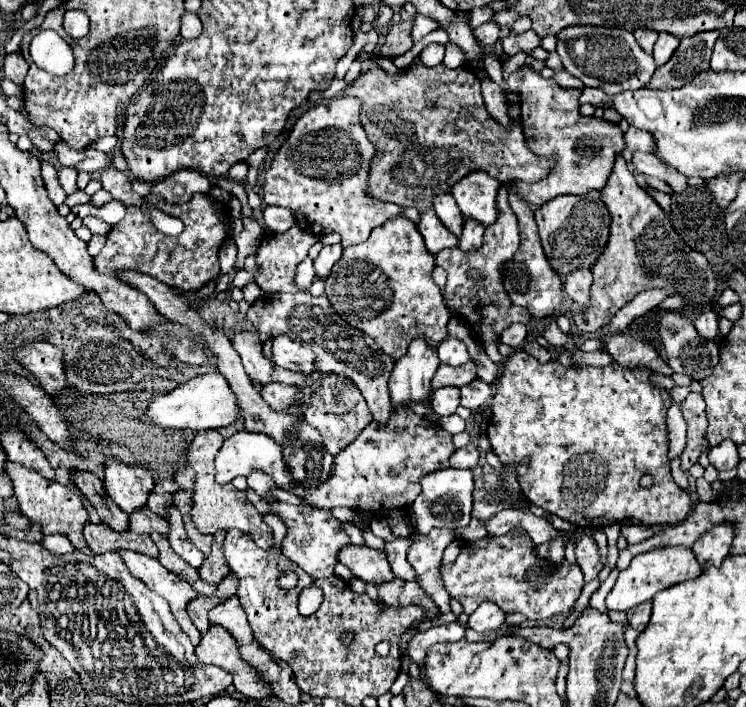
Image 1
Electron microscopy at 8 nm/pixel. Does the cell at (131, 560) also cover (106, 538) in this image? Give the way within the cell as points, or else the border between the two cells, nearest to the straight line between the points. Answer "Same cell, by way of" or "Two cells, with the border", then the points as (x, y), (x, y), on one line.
Two cells, with the border (116, 551), (132, 550), (133, 552), (139, 552), (141, 554), (146, 554), (147, 556), (158, 559)

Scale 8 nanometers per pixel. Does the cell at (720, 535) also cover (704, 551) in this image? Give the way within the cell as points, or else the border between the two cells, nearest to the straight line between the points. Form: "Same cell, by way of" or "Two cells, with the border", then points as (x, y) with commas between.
Same cell, by way of (714, 545)

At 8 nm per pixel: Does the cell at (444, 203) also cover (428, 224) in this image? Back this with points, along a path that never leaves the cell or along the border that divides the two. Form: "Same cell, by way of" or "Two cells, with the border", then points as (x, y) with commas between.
Two cells, with the border (432, 209), (434, 209), (434, 211), (436, 212), (438, 219), (444, 224), (444, 227), (447, 228), (449, 232), (452, 232), (456, 237), (458, 237)

